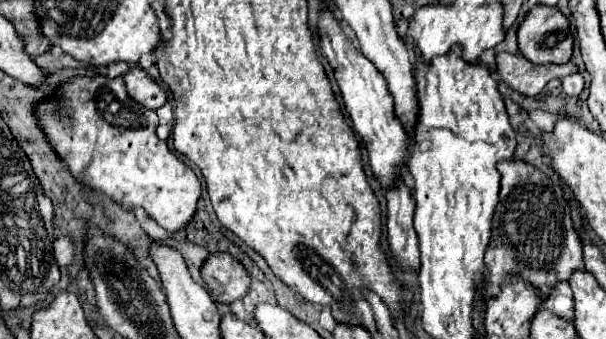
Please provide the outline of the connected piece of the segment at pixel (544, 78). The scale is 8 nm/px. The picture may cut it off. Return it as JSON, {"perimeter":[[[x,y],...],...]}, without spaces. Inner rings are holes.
{"perimeter":[[[496,54],[498,80],[524,96],[536,96],[552,78],[564,78],[576,72],[572,62],[566,64],[532,64],[522,54]]]}

